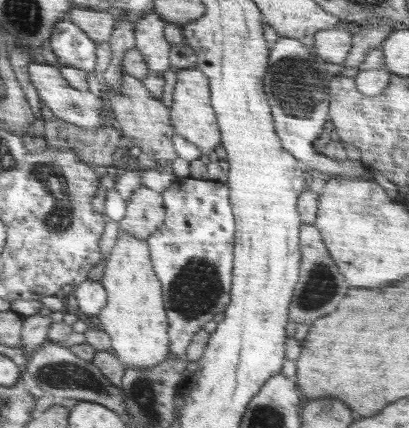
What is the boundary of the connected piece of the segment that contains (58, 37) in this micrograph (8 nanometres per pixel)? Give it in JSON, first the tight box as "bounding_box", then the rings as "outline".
{"bounding_box":[50,16,96,72],"outline":[[[68,16],[53,28],[50,46],[60,65],[95,72],[96,42]]]}

